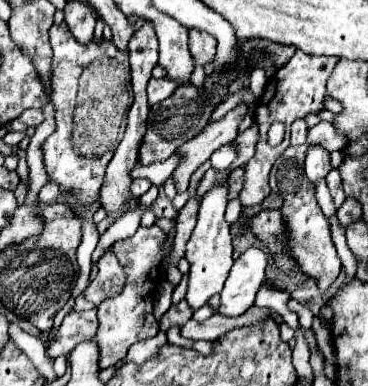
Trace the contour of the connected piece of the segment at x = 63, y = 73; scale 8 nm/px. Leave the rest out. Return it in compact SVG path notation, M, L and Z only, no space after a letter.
M65 23L51 27L49 41L53 47L51 71L53 71L53 103L55 103L57 129L43 145L45 169L49 177L61 185L63 191L75 193L79 197L79 205L89 205L99 197L105 177L105 167L109 163L109 157L113 157L113 151L119 145L125 131L123 123L133 99L133 91L129 85L131 77L129 51L117 49L113 39L107 41L91 39L89 43L79 43Z

